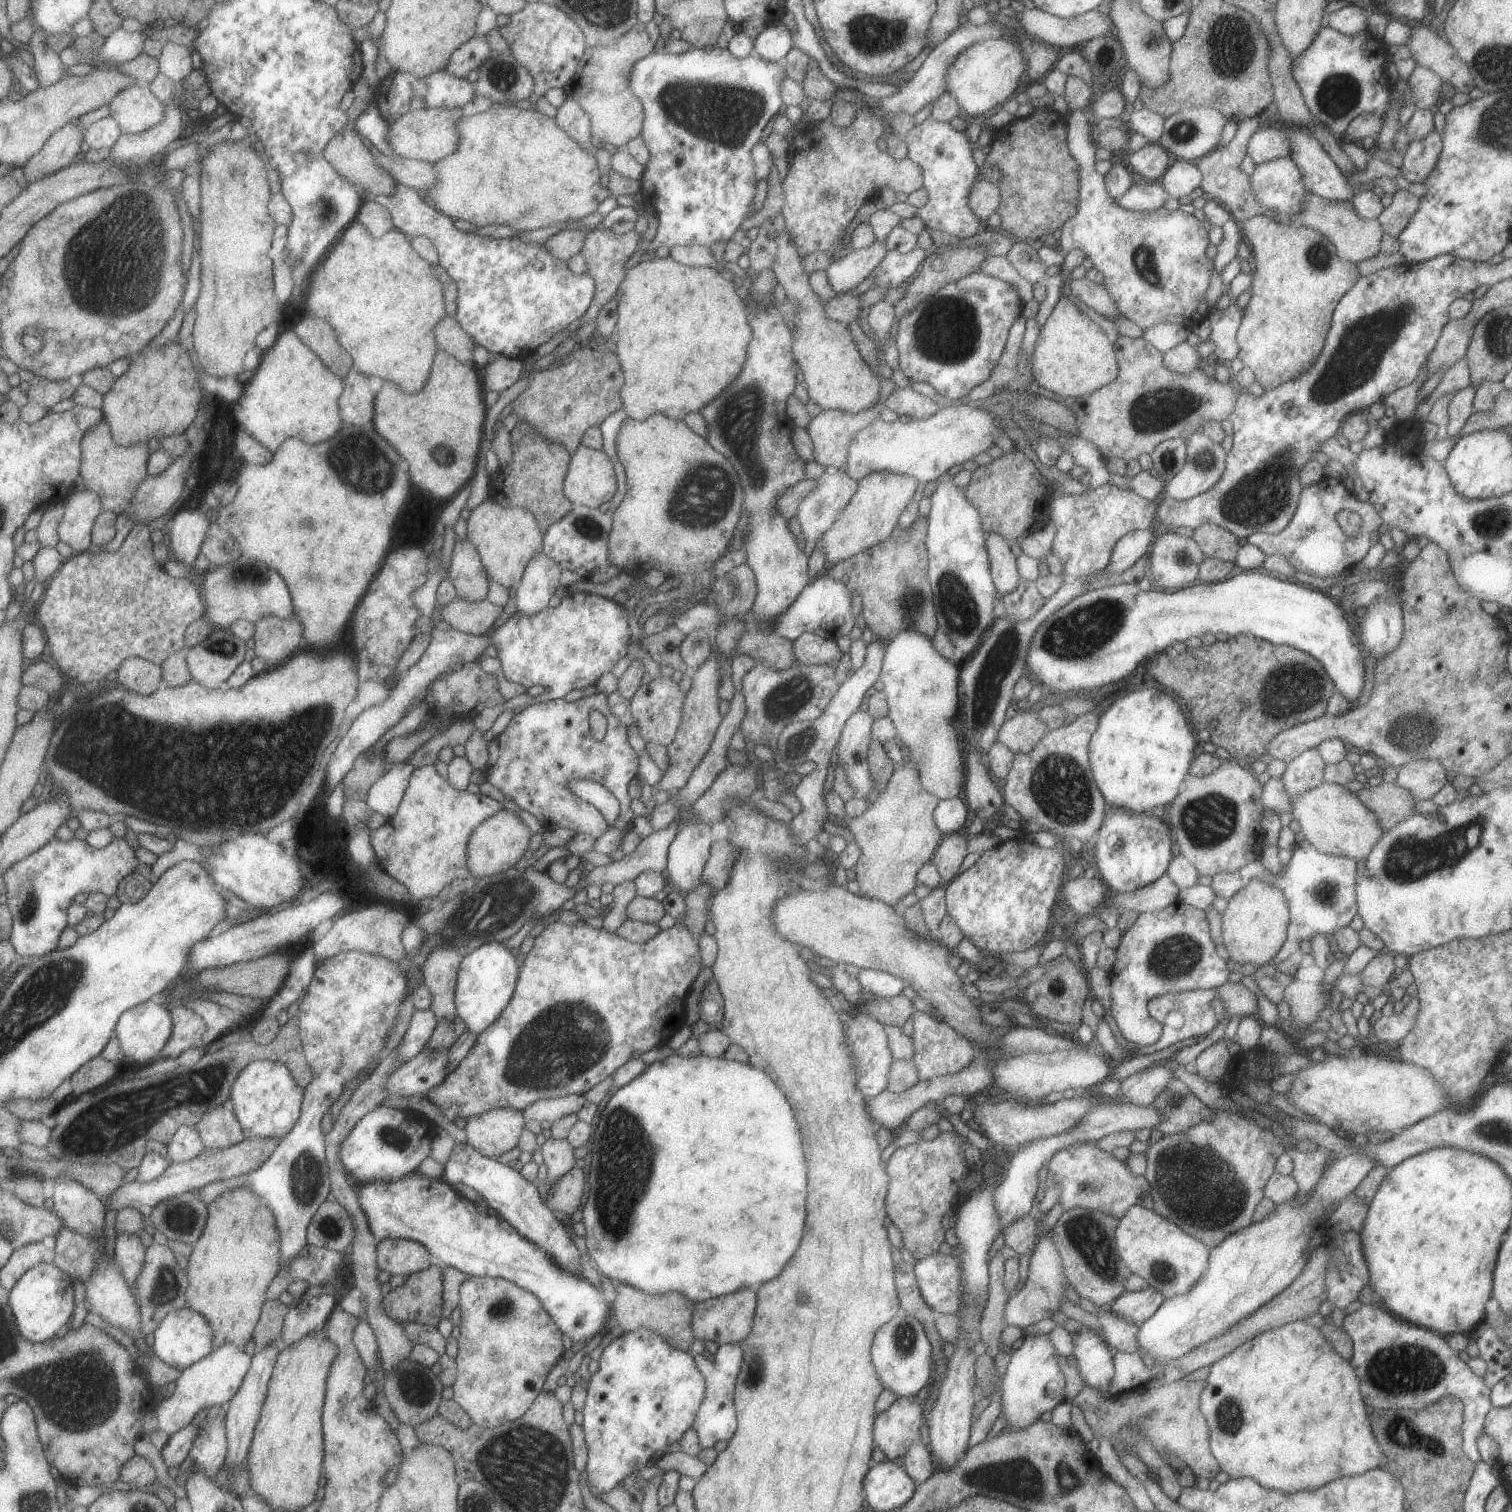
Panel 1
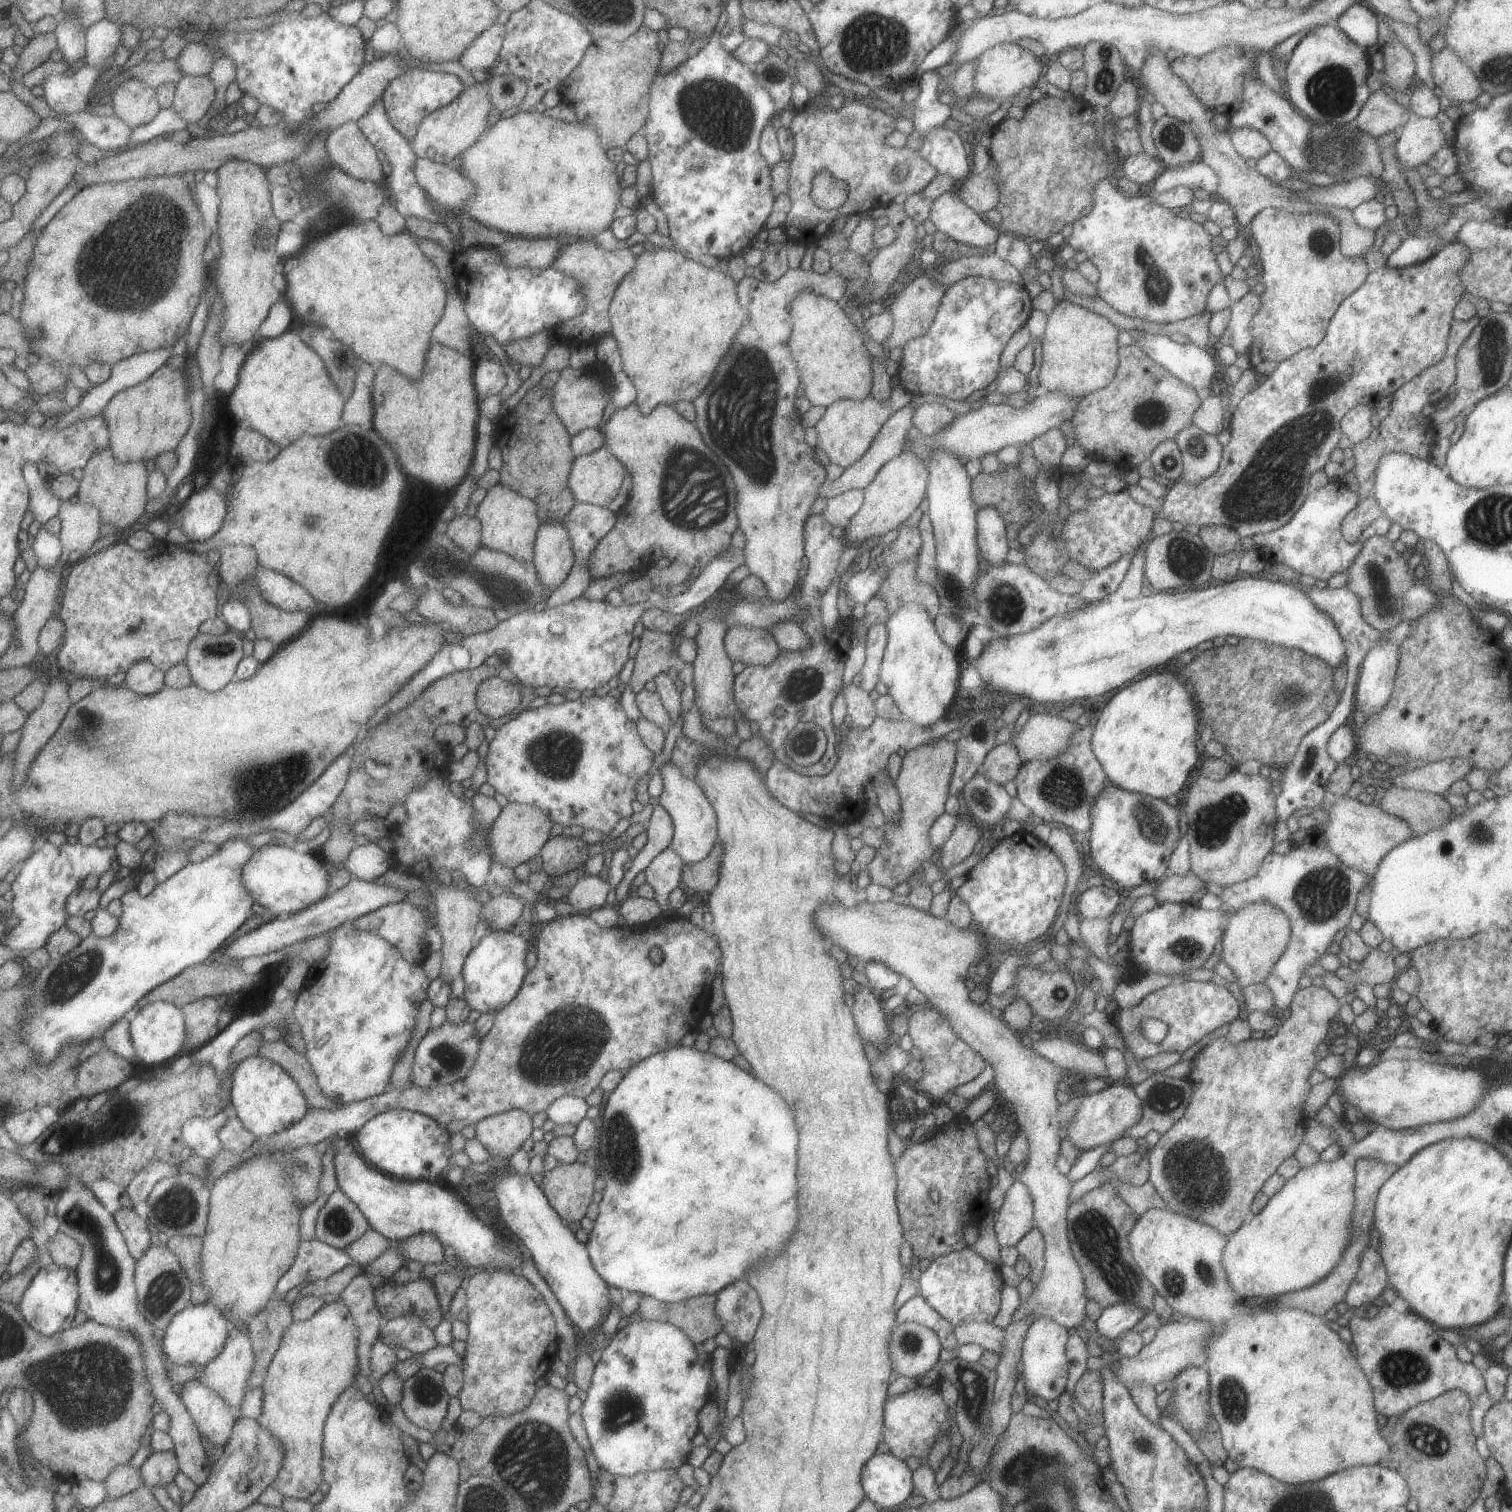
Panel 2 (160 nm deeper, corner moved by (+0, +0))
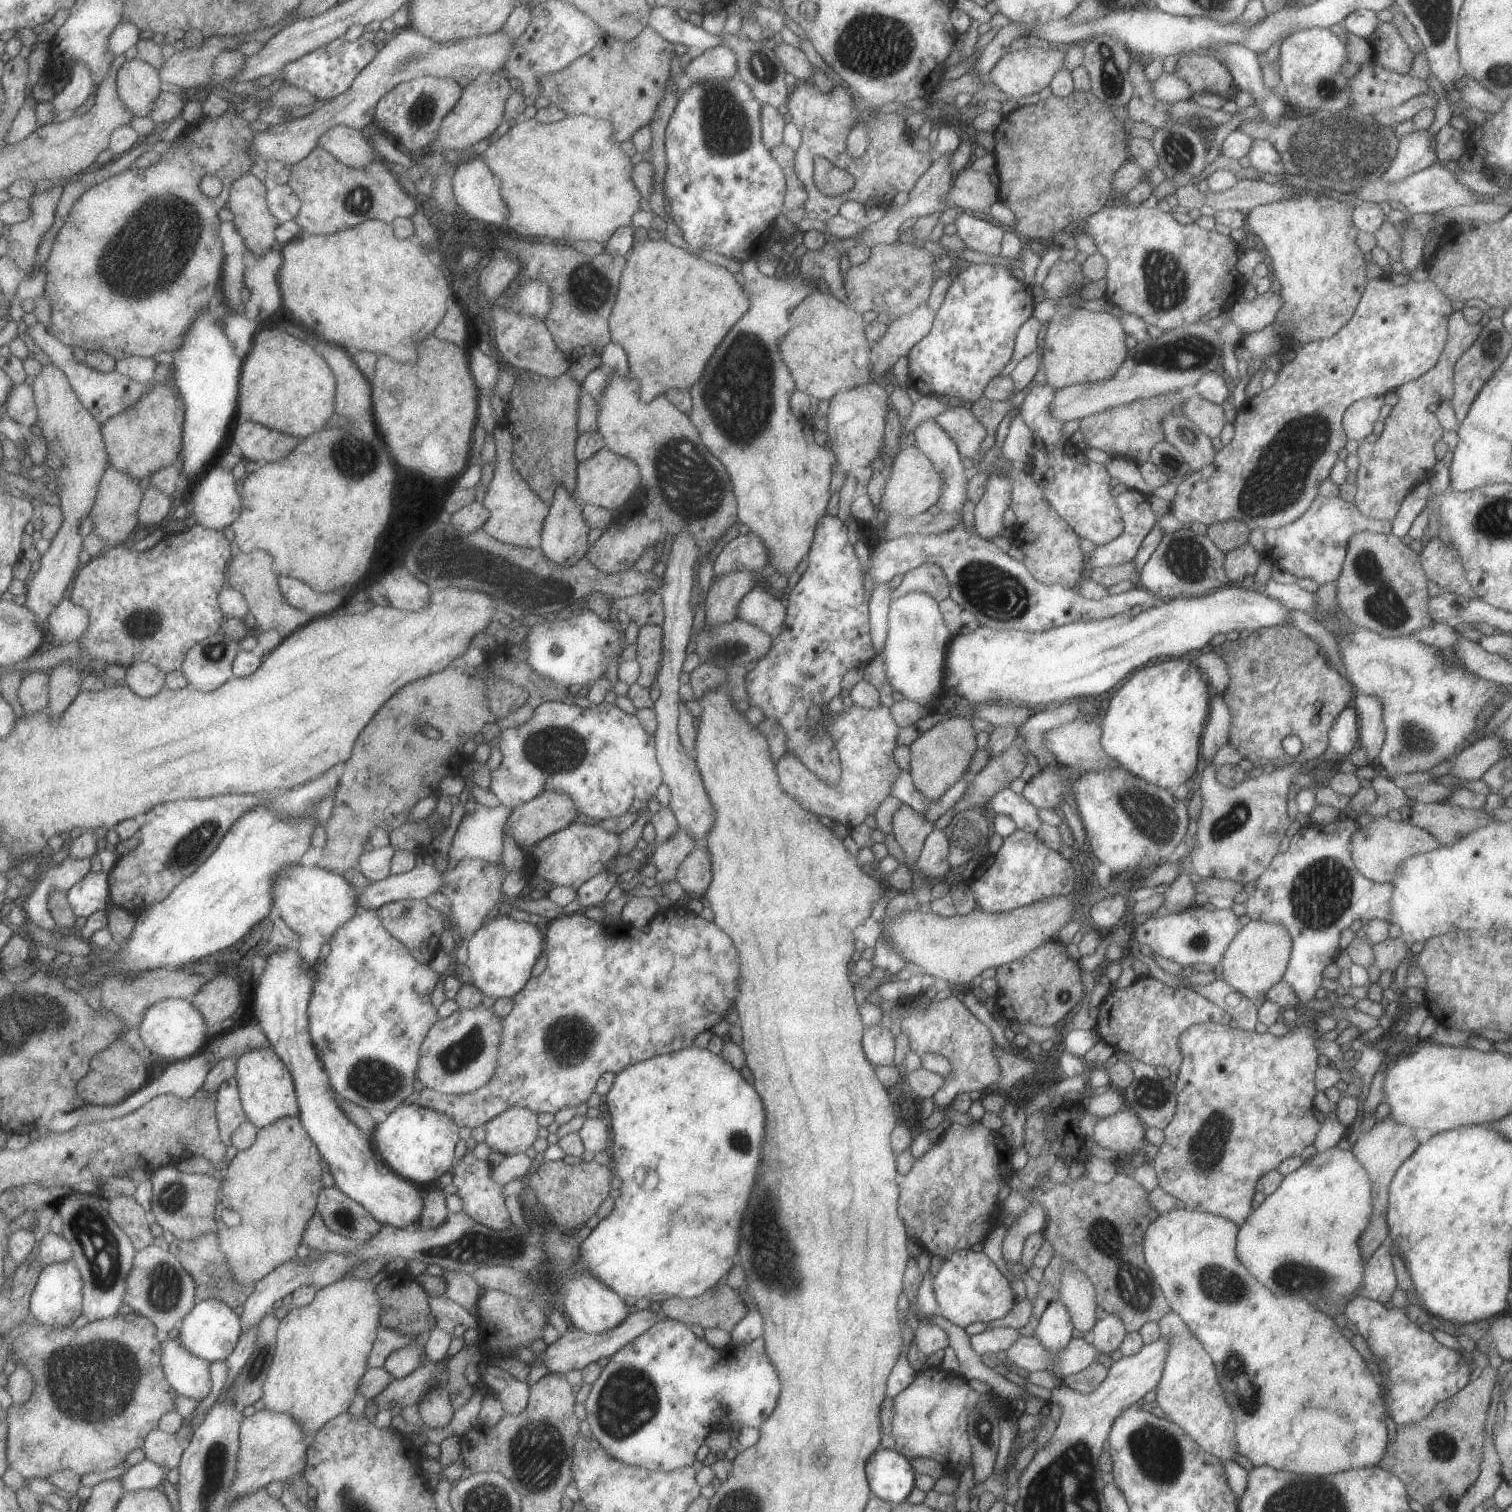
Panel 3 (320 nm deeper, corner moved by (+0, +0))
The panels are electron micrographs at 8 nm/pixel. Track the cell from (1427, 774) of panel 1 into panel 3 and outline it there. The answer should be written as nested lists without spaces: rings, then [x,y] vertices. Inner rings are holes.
[[[1485,735],[1450,760],[1447,774],[1461,781],[1480,780],[1485,770],[1502,760],[1501,756],[1503,756],[1501,740],[1495,736]]]

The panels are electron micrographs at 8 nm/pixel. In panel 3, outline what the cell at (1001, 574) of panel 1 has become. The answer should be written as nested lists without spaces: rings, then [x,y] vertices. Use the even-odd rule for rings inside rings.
[[[989,472],[984,494],[973,509],[975,534],[989,542],[1001,535],[1004,530],[1003,513],[1009,507],[1010,501],[1011,484],[1007,474]]]

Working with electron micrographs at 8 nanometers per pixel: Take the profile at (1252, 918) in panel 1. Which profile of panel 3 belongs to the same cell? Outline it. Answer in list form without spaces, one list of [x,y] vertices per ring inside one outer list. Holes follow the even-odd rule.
[[[1249,920],[1227,946],[1219,965],[1222,981],[1237,990],[1257,1008],[1266,1000],[1267,990],[1280,982],[1291,954],[1291,940],[1279,922]]]

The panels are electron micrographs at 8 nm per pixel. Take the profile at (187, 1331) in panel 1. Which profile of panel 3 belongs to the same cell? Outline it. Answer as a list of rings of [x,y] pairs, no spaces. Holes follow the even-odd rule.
[[[208,1299],[198,1303],[179,1327],[178,1337],[181,1344],[191,1354],[205,1358],[208,1362],[227,1361],[227,1358],[235,1353],[243,1331],[242,1318],[233,1309],[229,1304],[219,1299]]]

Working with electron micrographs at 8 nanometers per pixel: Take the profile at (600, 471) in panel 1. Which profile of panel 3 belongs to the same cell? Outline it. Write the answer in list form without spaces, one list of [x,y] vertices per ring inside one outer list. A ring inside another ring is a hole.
[[[606,446],[600,448],[587,460],[576,463],[576,487],[574,496],[584,503],[602,506],[608,511],[628,504],[635,493],[639,493],[640,474],[638,466],[629,457],[612,453]]]

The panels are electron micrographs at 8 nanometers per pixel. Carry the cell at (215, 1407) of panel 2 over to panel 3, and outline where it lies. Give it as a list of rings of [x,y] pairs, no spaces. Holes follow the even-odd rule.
[[[163,1337],[163,1366],[171,1386],[184,1395],[200,1402],[210,1396],[214,1381],[211,1380],[211,1362],[191,1354],[179,1337]]]

